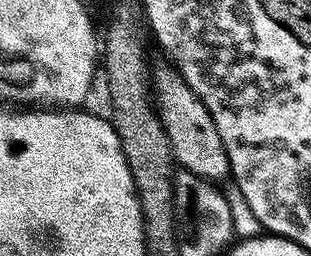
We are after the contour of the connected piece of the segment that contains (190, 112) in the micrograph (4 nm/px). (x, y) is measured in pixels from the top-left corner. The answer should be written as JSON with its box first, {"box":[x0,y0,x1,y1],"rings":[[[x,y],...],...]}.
{"box":[150,64,230,183],"rings":[[[171,64],[160,65],[151,70],[150,92],[154,98],[156,114],[172,144],[172,156],[181,170],[203,177],[205,181],[220,183],[230,173],[228,152],[224,150],[218,127],[210,115],[208,106],[184,80],[180,70]]]}

